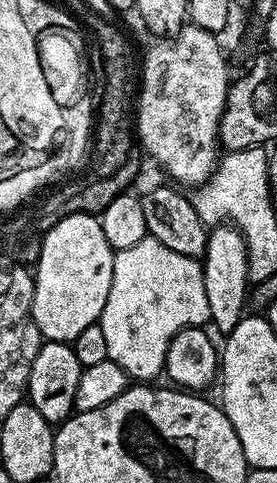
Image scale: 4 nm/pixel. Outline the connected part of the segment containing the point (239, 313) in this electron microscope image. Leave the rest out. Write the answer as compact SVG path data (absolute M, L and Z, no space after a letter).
M219 225L209 232L202 268L209 318L221 332L220 334L226 335L237 326L244 316L244 303L246 305L248 301L250 283L248 279L248 248L238 229L230 225Z

